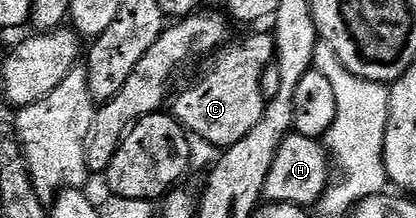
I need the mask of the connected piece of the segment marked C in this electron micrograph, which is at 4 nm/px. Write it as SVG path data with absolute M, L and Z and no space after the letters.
M270 32L254 34L235 46L227 45L213 59L214 67L191 90L182 90L175 98L173 95L174 117L195 139L203 138L217 148L244 140L244 136L248 136L248 132L260 124L260 116L268 101L262 94L264 68L268 68L275 58L274 35Z

